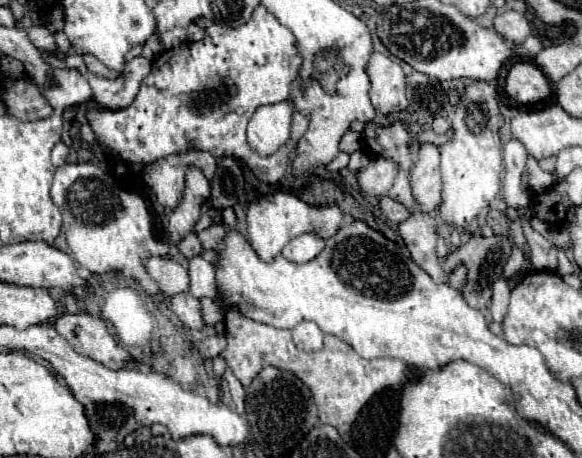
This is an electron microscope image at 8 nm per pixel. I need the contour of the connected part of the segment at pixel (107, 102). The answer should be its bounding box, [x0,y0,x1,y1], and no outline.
[87,56,151,110]

